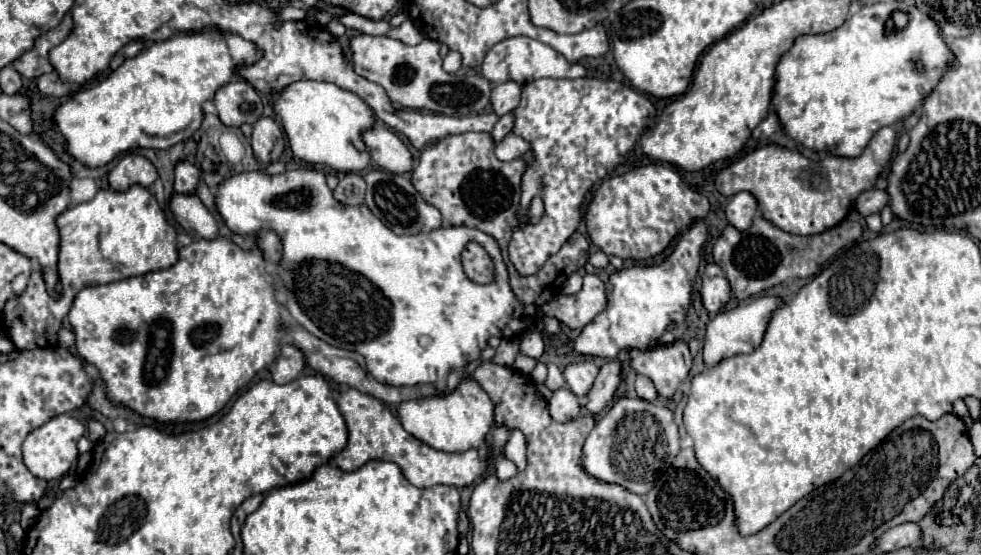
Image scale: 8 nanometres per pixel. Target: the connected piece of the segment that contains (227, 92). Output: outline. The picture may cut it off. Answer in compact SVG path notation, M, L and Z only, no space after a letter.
M231 81L215 95L217 115L227 127L255 123L263 115L263 101L247 81Z

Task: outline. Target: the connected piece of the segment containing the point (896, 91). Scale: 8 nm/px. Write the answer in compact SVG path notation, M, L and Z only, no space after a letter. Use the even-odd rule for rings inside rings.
M903 1L873 3L861 7L839 29L823 35L803 35L777 65L777 85L773 105L785 133L797 143L827 151L839 157L859 157L869 139L887 125L893 125L917 111L925 97L937 87L949 63L955 61L953 51L941 37L941 27L935 19L921 13L915 5ZM893 11L903 11L909 17L905 29L893 25Z

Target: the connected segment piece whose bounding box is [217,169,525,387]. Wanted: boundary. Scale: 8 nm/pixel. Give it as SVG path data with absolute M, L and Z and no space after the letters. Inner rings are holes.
M295 169L281 175L267 175L261 171L233 175L219 185L217 209L233 233L235 229L247 233L247 225L267 225L267 229L279 235L283 257L279 261L281 271L277 273L275 287L281 289L281 293L291 293L285 295L283 301L291 317L321 341L361 353L373 379L383 385L443 385L453 369L465 369L469 363L477 361L487 347L487 339L501 337L505 327L513 335L525 331L519 327L521 321L509 325L515 303L519 301L509 287L497 241L479 229L439 227L429 233L419 233L417 237L395 235L369 211L365 203L351 207L337 201L325 183L325 175L315 169ZM469 241L479 243L495 261L493 283L479 285L467 279L461 265L461 253Z

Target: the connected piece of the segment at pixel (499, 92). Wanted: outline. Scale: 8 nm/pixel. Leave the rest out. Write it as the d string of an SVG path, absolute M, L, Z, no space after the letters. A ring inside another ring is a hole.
M505 81L505 83L499 83L497 87L493 87L493 93L491 93L493 111L499 117L513 111L521 101L521 89L523 87L515 81Z

